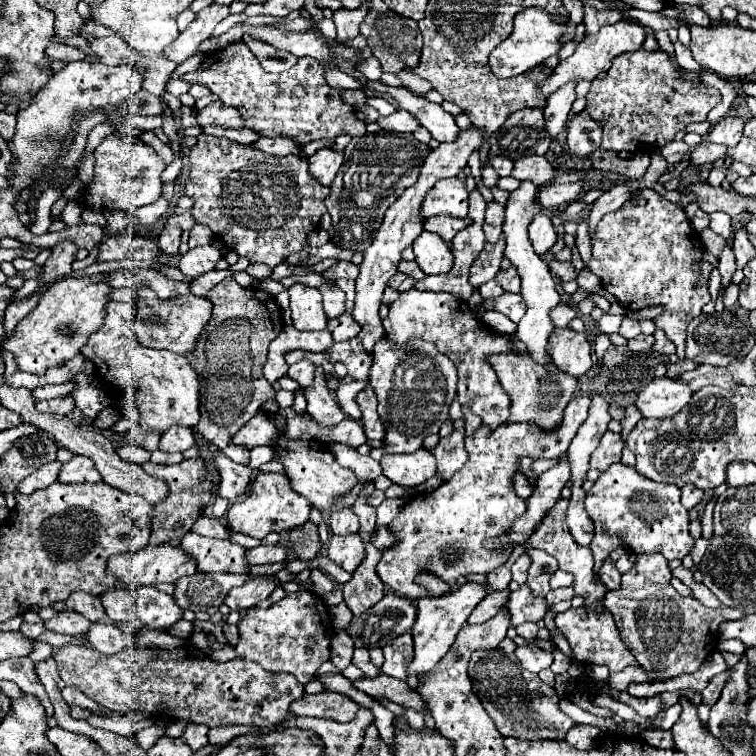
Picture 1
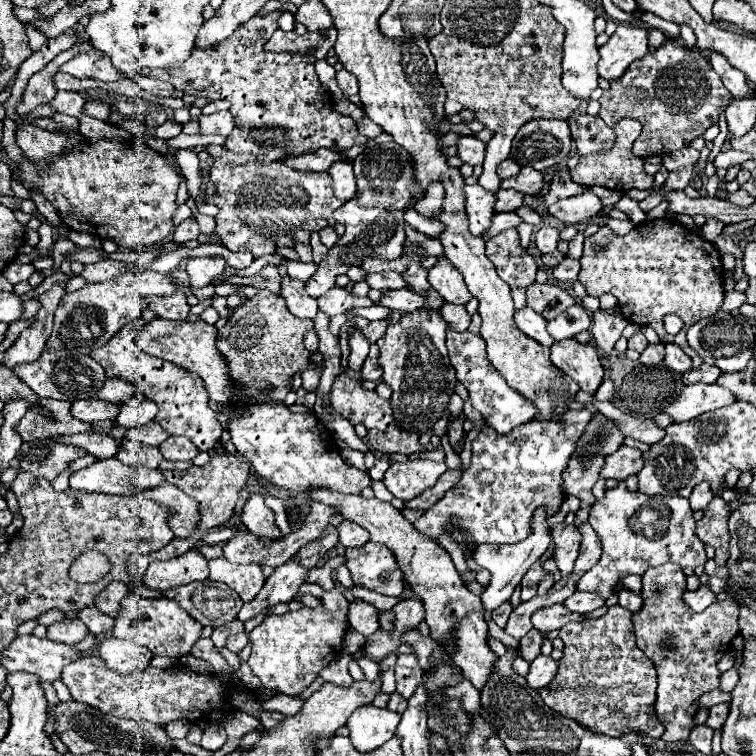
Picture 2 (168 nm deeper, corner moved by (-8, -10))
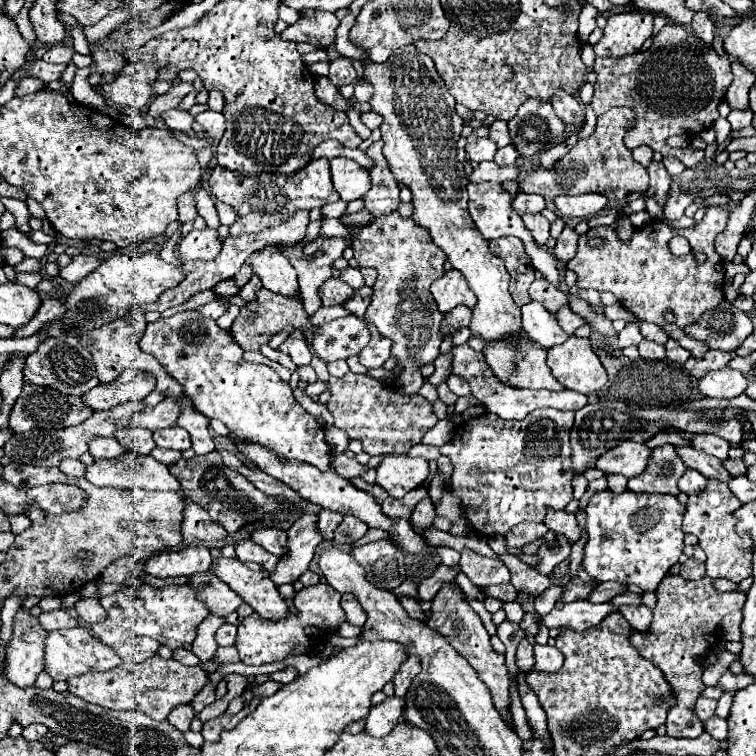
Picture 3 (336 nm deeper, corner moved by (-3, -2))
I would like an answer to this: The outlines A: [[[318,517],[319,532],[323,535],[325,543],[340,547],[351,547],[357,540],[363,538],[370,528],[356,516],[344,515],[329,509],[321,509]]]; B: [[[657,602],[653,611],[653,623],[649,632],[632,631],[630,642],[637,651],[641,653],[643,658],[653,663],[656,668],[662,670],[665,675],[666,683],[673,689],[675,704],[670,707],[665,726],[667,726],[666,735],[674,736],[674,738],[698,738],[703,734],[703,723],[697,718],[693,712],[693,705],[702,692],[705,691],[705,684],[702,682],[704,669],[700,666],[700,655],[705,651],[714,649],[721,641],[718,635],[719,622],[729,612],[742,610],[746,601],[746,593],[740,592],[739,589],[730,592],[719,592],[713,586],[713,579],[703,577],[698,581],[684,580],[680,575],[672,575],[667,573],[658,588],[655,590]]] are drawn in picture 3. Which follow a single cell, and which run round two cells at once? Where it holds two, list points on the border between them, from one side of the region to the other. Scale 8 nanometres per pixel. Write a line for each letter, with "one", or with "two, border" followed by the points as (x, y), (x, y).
A: two, border (344, 515), (334, 529), (331, 542)
B: one

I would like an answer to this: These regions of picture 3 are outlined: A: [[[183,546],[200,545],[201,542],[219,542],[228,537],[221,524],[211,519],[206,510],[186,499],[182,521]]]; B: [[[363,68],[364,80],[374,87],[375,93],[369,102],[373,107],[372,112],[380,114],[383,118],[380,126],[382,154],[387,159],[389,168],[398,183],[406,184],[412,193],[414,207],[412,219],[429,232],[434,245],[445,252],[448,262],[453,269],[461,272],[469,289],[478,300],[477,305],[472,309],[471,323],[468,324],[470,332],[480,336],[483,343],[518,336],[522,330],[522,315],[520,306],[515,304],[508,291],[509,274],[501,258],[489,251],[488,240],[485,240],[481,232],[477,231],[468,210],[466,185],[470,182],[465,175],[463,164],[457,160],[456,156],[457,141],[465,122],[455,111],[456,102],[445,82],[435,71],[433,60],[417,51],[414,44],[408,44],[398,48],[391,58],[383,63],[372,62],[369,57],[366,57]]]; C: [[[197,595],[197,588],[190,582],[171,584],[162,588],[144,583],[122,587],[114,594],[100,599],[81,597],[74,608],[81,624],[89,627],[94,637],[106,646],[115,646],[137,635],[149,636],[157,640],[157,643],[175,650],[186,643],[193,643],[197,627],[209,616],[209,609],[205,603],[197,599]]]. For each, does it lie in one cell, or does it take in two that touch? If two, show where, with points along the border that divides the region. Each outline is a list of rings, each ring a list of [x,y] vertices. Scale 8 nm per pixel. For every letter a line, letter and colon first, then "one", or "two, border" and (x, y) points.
A: one
B: one
C: two, border (99, 599), (98, 601), (106, 612), (106, 616), (89, 627)

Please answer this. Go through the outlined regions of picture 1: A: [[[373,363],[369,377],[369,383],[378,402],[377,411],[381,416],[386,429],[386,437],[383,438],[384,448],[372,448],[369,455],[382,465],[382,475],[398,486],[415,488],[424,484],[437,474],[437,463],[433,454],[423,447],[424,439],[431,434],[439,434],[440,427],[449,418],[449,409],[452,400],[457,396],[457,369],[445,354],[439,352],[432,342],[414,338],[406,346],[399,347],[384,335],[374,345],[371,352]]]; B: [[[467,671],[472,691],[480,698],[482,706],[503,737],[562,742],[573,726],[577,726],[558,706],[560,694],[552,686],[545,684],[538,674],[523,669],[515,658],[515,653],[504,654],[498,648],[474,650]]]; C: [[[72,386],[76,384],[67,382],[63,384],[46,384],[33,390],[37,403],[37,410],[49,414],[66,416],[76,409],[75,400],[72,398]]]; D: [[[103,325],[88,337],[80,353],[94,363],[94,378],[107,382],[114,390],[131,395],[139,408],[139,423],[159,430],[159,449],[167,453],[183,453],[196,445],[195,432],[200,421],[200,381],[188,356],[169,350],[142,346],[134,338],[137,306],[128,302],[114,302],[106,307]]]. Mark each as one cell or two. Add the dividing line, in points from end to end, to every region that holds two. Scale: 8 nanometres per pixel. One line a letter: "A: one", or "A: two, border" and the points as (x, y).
A: two, border (422, 447), (409, 453), (387, 452), (378, 460)
B: one
C: two, border (70, 395), (63, 394), (37, 401)
D: two, border (193, 430), (187, 426), (174, 424), (161, 433)

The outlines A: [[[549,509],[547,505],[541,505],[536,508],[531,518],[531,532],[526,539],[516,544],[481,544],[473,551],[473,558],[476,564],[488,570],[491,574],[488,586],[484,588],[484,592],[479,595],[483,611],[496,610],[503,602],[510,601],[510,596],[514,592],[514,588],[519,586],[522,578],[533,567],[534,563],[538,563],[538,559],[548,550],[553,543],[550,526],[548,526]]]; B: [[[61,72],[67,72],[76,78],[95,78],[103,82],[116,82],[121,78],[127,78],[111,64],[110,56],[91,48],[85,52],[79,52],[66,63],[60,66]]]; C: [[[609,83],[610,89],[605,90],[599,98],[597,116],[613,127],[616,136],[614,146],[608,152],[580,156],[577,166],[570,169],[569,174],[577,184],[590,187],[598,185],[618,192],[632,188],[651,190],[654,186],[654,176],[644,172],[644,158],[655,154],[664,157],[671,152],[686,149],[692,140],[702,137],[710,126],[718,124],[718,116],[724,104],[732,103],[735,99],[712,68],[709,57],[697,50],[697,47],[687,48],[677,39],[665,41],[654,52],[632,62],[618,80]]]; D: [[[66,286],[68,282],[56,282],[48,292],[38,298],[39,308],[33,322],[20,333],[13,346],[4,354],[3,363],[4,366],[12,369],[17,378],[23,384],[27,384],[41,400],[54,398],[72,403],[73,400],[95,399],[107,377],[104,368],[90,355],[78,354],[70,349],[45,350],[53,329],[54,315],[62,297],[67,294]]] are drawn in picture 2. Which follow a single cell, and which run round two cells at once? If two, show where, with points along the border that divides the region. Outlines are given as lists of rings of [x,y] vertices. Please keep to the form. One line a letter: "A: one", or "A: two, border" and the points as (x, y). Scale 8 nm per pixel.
A: one
B: one
C: two, border (612, 126), (622, 118), (632, 118), (639, 123), (640, 132), (630, 150), (643, 159)
D: two, border (44, 349), (36, 359), (31, 362), (18, 363), (12, 369)

